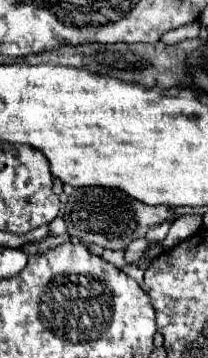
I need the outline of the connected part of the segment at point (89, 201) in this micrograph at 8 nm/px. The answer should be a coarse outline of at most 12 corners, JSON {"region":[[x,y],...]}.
{"region":[[75,188],[63,220],[79,242],[125,250],[171,220],[113,188]]}

